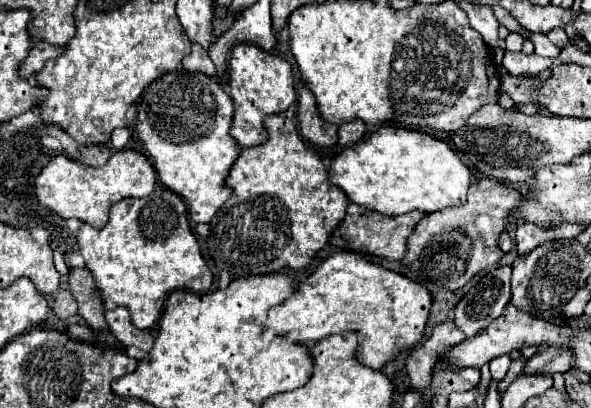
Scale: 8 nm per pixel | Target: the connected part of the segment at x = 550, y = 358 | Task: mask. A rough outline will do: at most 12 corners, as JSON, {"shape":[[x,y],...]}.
{"shape":[[546,347],[528,359],[526,373],[566,373],[574,367],[570,351]]}

